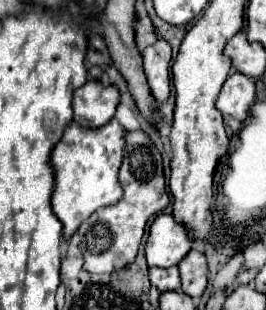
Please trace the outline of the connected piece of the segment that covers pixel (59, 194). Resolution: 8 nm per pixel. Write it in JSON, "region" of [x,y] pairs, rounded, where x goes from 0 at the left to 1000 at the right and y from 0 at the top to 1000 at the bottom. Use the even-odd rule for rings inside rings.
{"region":[[[414,387],[398,406],[368,419],[331,419],[271,394],[233,452],[211,465],[195,497],[195,535],[211,561],[195,671],[203,690],[241,723],[241,768],[263,768],[293,729],[338,703],[368,671],[421,665],[459,639],[459,600],[444,587],[444,542],[466,497],[466,413],[444,387]]]}

